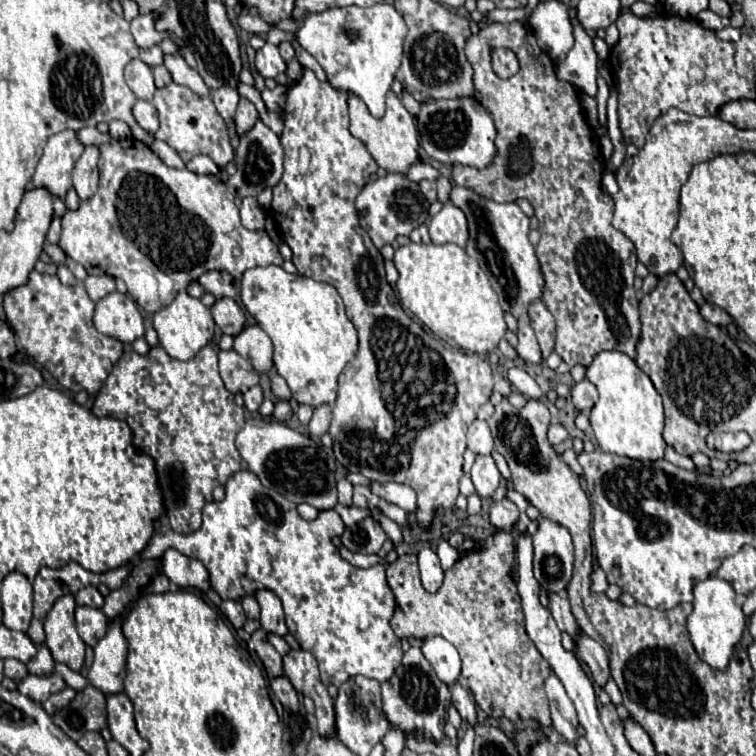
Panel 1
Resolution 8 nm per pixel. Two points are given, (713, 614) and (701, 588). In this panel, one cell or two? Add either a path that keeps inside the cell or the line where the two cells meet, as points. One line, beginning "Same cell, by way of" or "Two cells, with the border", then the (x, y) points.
Same cell, by way of (708, 610)

